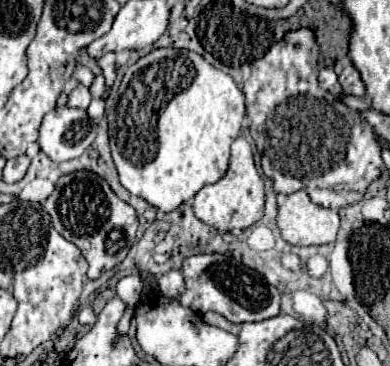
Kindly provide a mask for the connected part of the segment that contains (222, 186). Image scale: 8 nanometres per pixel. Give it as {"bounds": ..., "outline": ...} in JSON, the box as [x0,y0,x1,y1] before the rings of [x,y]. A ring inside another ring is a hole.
{"bounds":[193,137,265,231],"outline":[[[237,137],[235,143],[231,145],[231,161],[225,177],[213,185],[205,185],[195,195],[193,211],[203,223],[219,231],[231,231],[231,229],[247,229],[253,223],[257,223],[263,217],[263,205],[265,205],[263,179],[255,169],[251,147],[245,137]]]}

